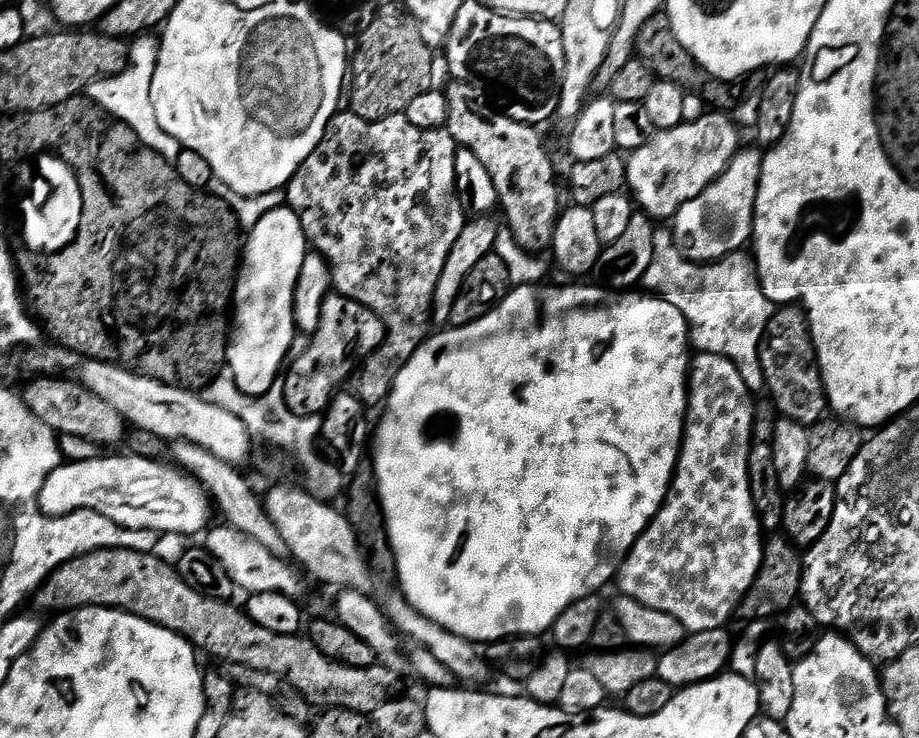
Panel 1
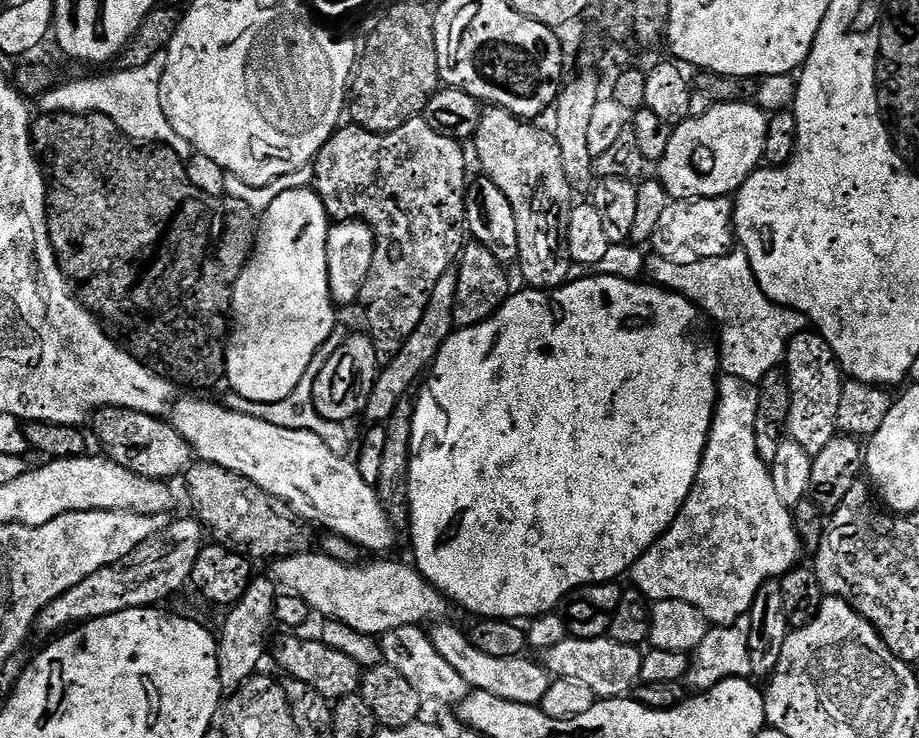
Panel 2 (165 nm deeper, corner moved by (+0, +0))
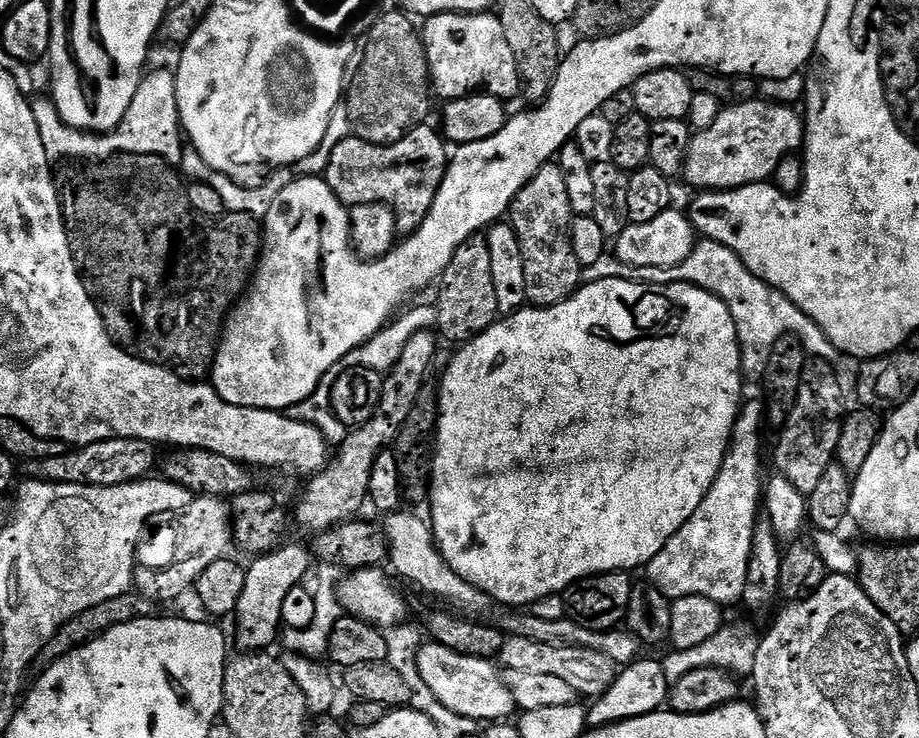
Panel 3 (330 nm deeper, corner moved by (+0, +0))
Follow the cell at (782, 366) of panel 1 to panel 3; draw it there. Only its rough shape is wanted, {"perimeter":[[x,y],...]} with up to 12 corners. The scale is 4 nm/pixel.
{"perimeter":[[829,361],[805,363],[775,471],[805,498],[836,459],[846,415]]}

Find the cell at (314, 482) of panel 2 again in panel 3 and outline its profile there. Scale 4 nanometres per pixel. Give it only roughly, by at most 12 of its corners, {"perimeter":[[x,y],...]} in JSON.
{"perimeter":[[390,512],[382,527],[397,577],[458,610],[494,601],[466,582],[425,517]]}

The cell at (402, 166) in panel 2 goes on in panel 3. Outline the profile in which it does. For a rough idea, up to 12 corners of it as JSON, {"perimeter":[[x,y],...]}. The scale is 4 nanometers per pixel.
{"perimeter":[[437,129],[393,144],[349,135],[322,178],[345,206],[422,226],[450,148]]}

